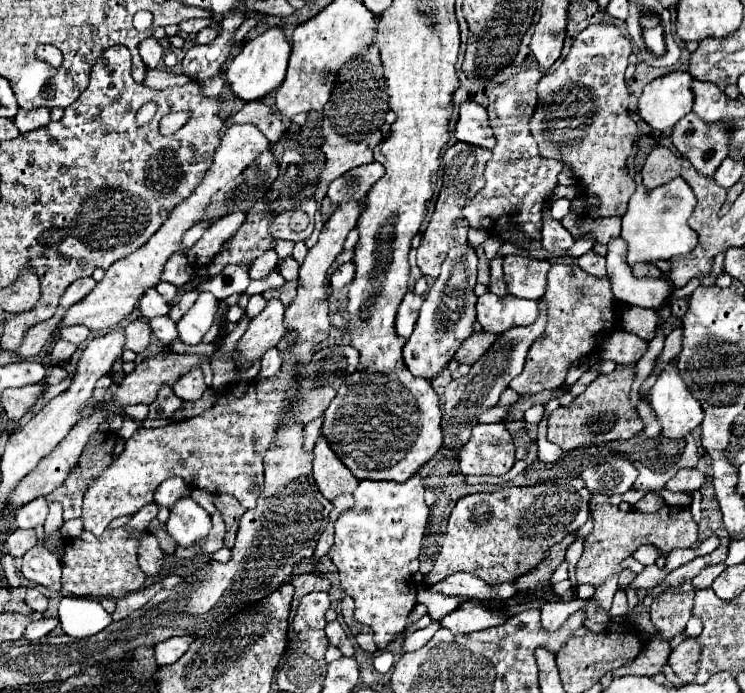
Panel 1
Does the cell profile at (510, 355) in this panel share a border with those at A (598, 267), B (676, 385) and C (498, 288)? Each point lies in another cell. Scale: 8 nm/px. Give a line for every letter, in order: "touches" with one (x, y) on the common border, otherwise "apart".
A: apart
B: apart
C: apart

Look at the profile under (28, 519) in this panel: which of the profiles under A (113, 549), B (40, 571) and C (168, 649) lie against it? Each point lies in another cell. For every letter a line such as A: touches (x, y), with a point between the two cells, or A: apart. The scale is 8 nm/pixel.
A: apart
B: apart
C: apart

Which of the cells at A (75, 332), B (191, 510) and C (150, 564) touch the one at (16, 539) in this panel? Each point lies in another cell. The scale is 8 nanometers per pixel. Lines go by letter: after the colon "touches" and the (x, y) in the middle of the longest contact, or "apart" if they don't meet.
A: apart
B: apart
C: apart

